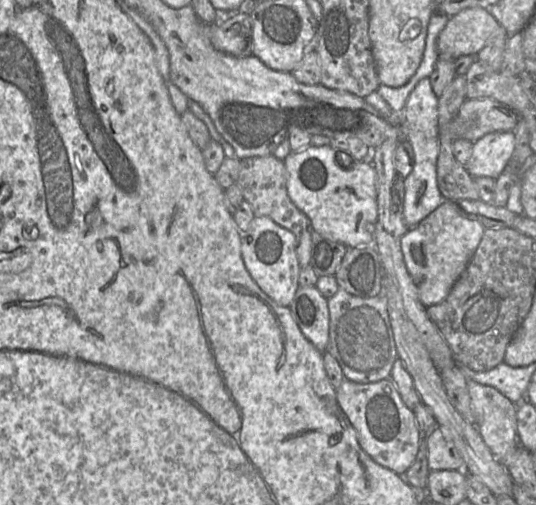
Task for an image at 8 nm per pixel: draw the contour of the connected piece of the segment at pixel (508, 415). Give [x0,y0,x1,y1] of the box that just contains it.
[467,379,519,462]

